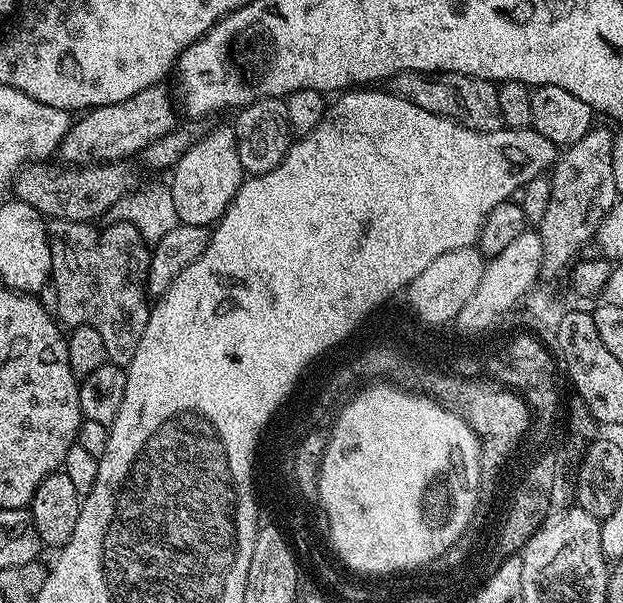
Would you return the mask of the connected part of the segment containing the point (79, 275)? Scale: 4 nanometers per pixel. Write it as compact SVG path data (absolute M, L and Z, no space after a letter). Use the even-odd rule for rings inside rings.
M52 221L47 228L47 236L54 243L51 251L51 282L55 284L58 295L58 313L57 318L60 323L66 324L68 327L74 328L77 326L88 326L95 329L101 336L102 342L105 344L105 352L107 360L115 366L126 368L133 360L133 356L137 356L137 344L141 344L141 336L145 332L145 324L151 315L151 306L149 305L149 295L147 292L147 269L151 263L149 257L148 243L143 241L143 237L137 232L134 226L126 221L120 221L117 226L107 226L102 230L99 224L95 222L57 222Z

